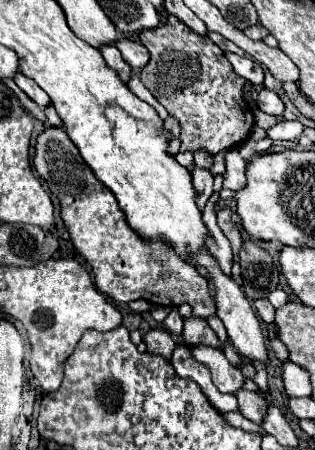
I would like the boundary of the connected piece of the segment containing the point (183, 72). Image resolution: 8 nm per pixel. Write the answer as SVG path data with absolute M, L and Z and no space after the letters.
M168 16L158 28L140 32L140 42L150 52L150 62L140 70L140 80L178 120L180 152L206 150L214 156L248 140L254 116L242 96L244 78L232 70L224 52L208 36L198 36L178 18Z

